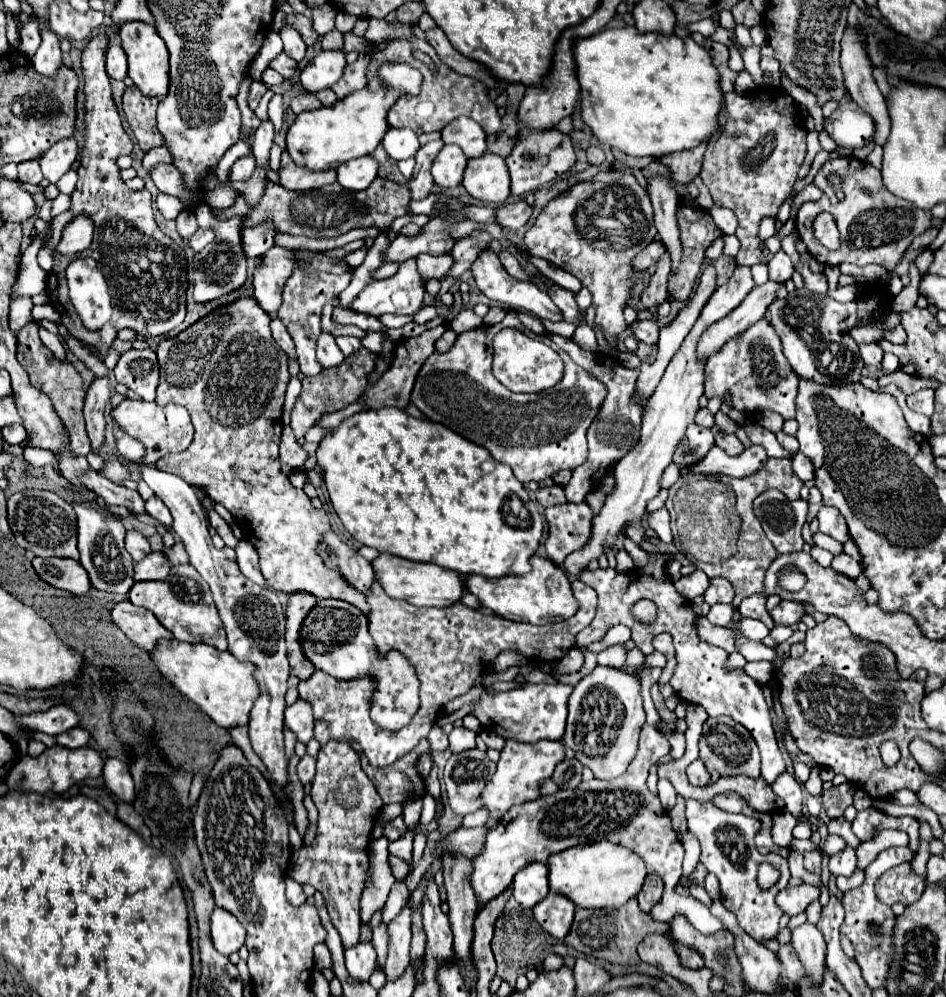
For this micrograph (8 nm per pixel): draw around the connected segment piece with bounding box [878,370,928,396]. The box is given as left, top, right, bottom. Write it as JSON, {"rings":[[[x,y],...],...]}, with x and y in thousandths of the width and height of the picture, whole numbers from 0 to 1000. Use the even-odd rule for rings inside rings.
{"rings":[[[953,371],[930,377],[930,379],[928,379],[928,385],[930,385],[930,387],[947,385],[958,397],[962,397],[962,395],[966,395],[966,393],[970,393],[970,391],[975,391],[975,389],[981,387],[981,383],[977,383],[975,379],[970,379],[970,377],[962,377],[962,375],[958,375],[958,373],[953,373]]]}

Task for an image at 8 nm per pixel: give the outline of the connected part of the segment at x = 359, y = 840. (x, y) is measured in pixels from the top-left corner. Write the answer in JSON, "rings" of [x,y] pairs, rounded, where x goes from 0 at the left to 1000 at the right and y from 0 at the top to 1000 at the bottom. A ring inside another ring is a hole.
{"rings":[[[347,744],[347,748],[338,750],[336,772],[328,798],[338,814],[336,837],[326,851],[311,857],[304,877],[313,885],[330,887],[340,895],[351,927],[359,935],[364,951],[370,951],[381,943],[378,903],[381,893],[385,891],[385,877],[389,873],[391,837],[400,812],[404,810],[404,800],[397,796],[391,780],[381,770],[378,756],[364,744]]]}

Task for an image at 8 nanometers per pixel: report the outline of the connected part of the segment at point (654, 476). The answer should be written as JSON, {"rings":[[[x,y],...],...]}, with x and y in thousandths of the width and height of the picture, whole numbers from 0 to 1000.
{"rings":[[[778,267],[774,277],[770,279],[767,285],[763,285],[761,289],[757,289],[757,293],[751,297],[751,301],[746,303],[740,319],[736,321],[734,329],[729,331],[729,335],[725,337],[725,341],[721,343],[719,351],[712,355],[712,359],[708,361],[698,385],[693,387],[691,395],[685,399],[685,405],[681,409],[679,415],[679,431],[677,431],[677,441],[674,445],[651,465],[649,469],[649,491],[641,497],[641,504],[636,508],[636,512],[626,520],[626,538],[624,542],[609,554],[600,556],[596,562],[596,572],[603,578],[613,578],[619,568],[626,562],[632,562],[634,558],[638,558],[643,552],[653,554],[651,550],[651,542],[658,536],[658,532],[666,526],[666,524],[674,524],[679,522],[679,518],[683,516],[683,506],[685,502],[689,502],[696,493],[698,493],[698,481],[702,471],[710,465],[710,457],[715,453],[715,449],[719,447],[719,443],[723,441],[725,429],[727,425],[734,423],[734,415],[738,411],[738,399],[744,395],[742,389],[742,379],[744,379],[744,367],[738,363],[736,359],[736,343],[740,339],[740,335],[757,321],[761,321],[765,315],[770,315],[772,311],[776,311],[784,301],[789,299],[789,295],[797,289],[797,281],[795,281],[795,273],[791,267]]]}

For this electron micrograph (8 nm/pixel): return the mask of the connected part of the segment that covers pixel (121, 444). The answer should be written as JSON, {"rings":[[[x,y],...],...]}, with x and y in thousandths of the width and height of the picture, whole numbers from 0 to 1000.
{"rings":[[[121,427],[121,439],[123,439],[123,449],[125,449],[125,453],[127,453],[133,461],[146,463],[146,461],[150,459],[150,447],[148,447],[142,439],[129,435],[123,427]]]}

